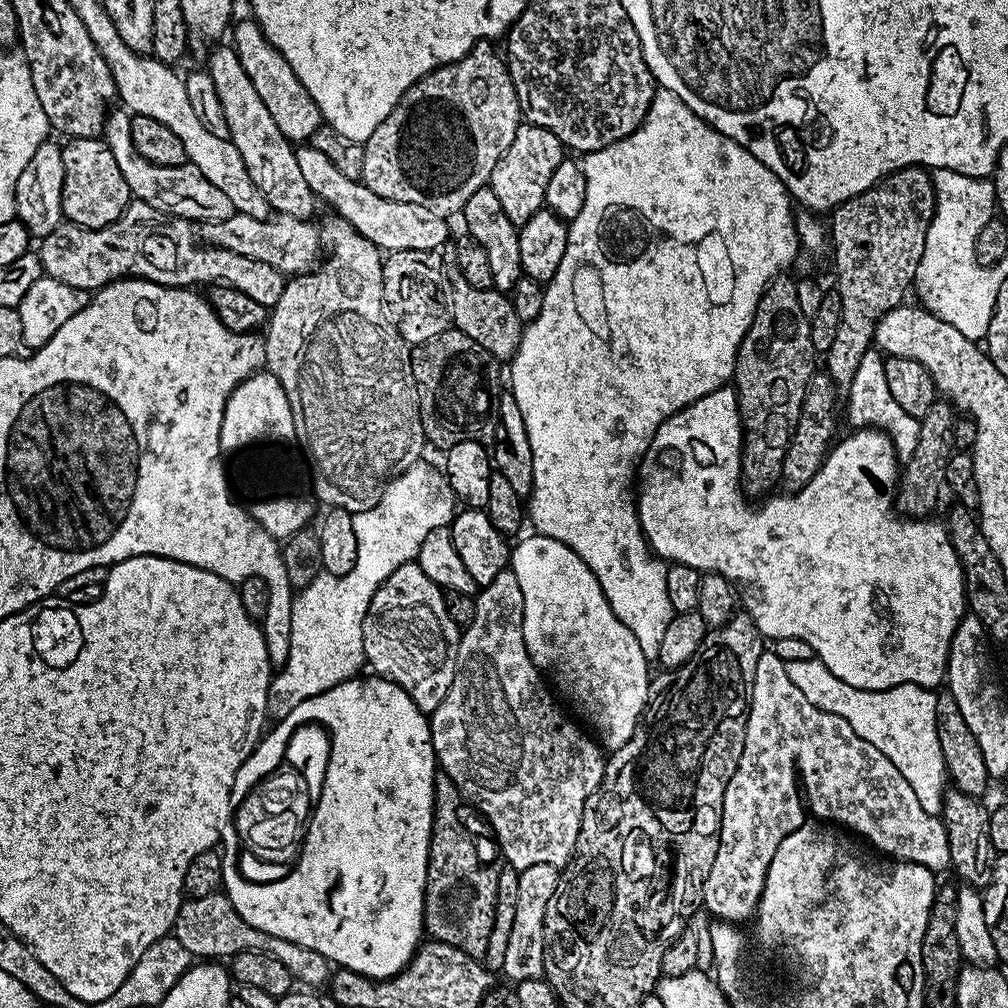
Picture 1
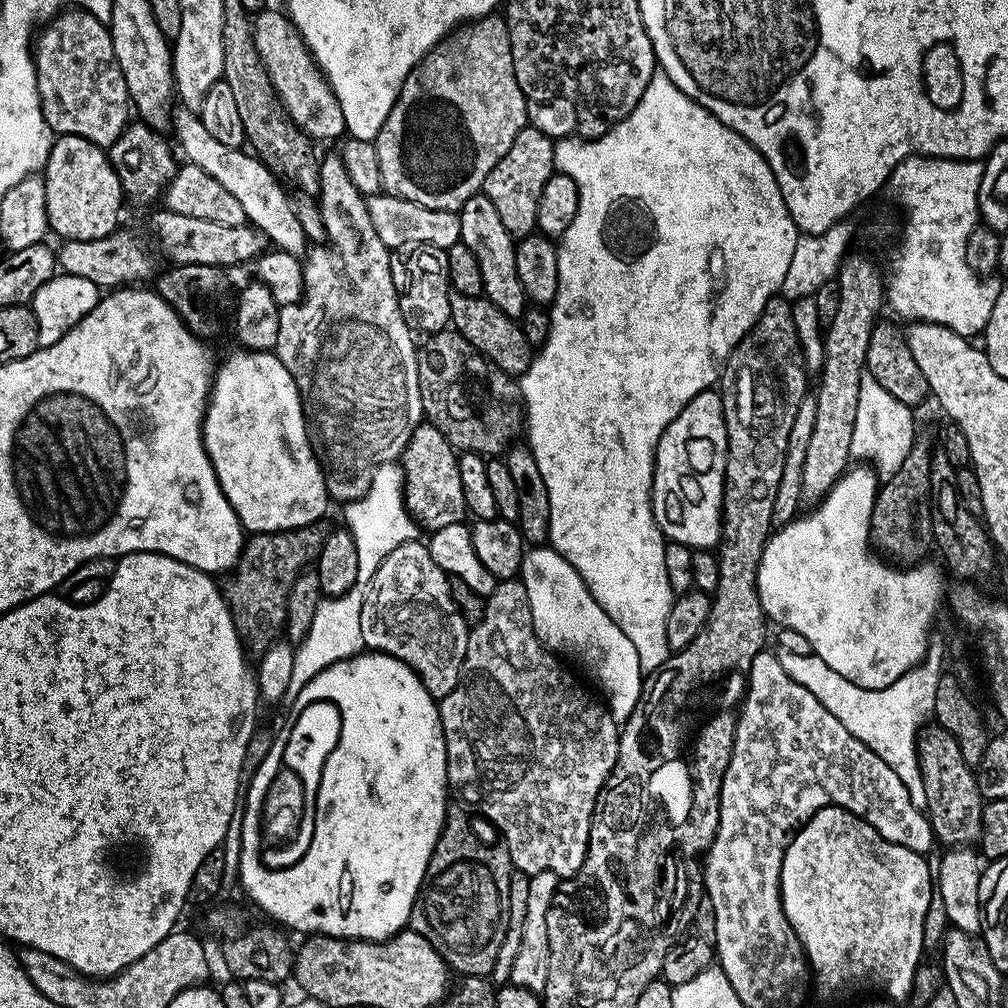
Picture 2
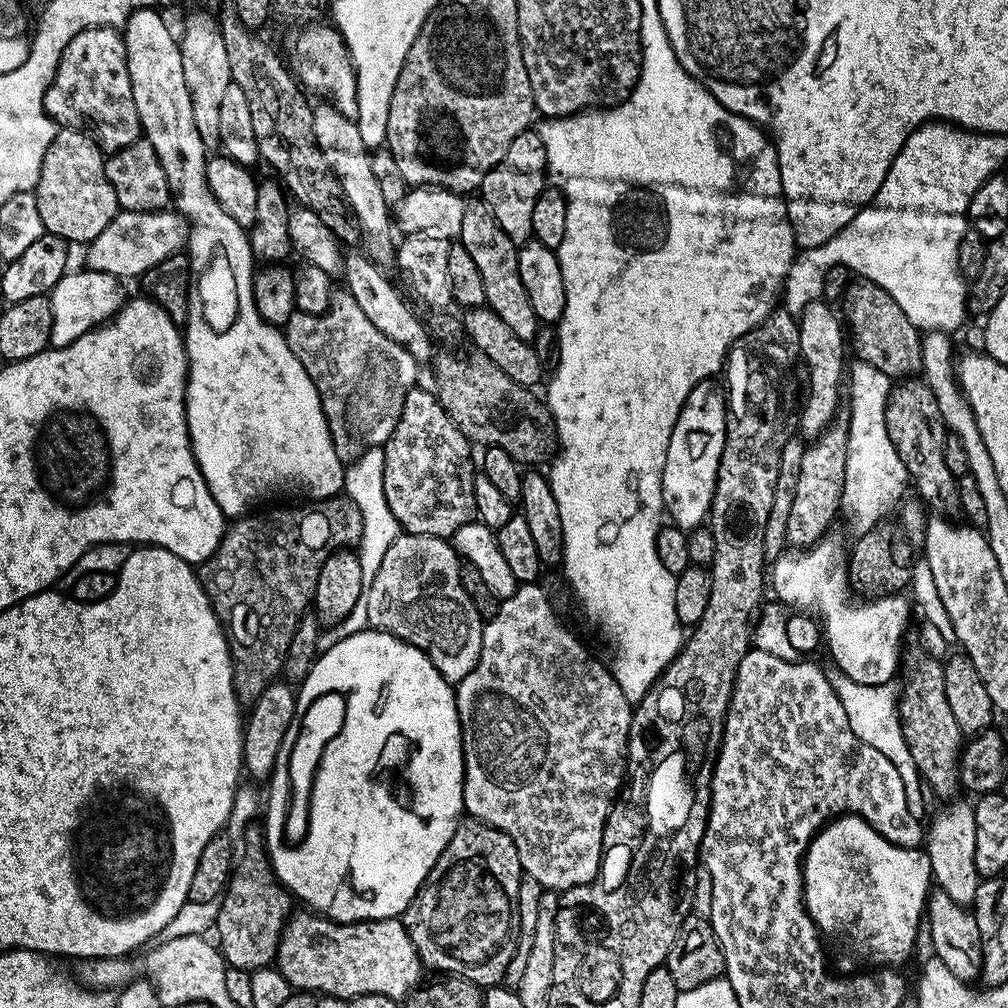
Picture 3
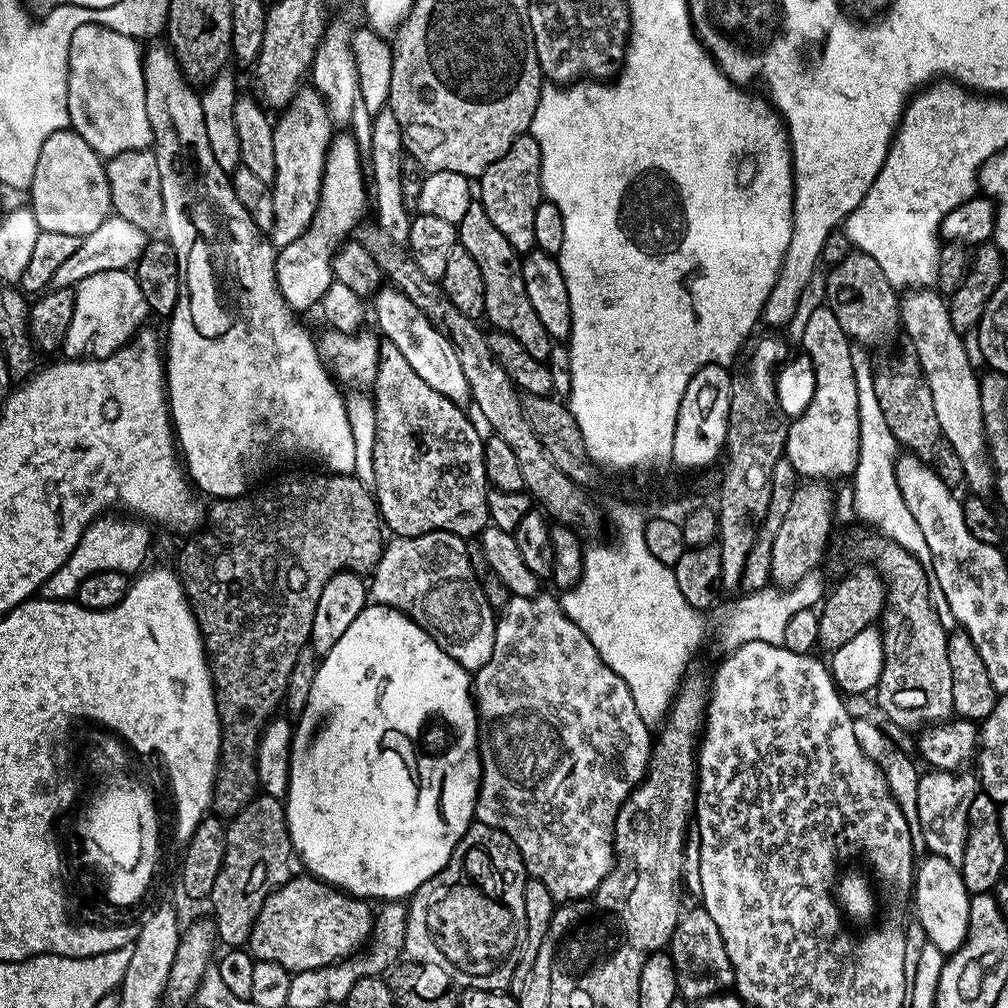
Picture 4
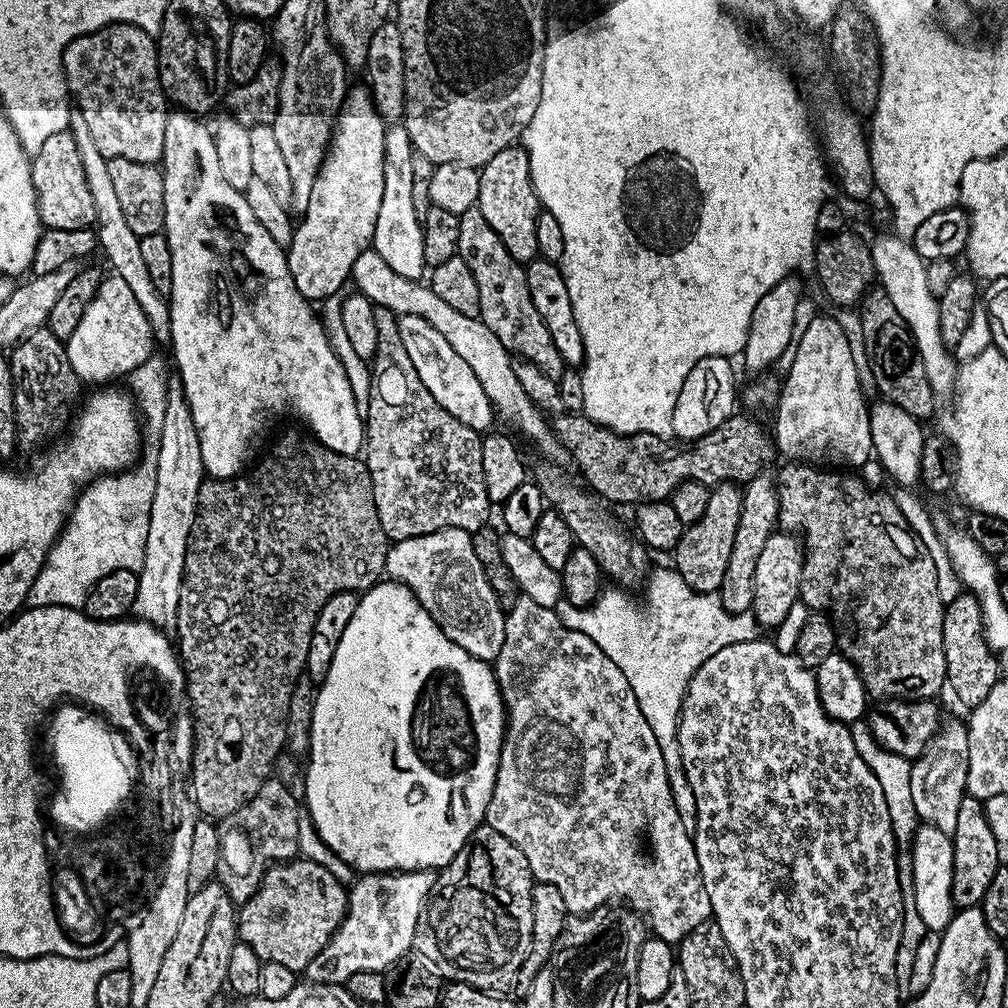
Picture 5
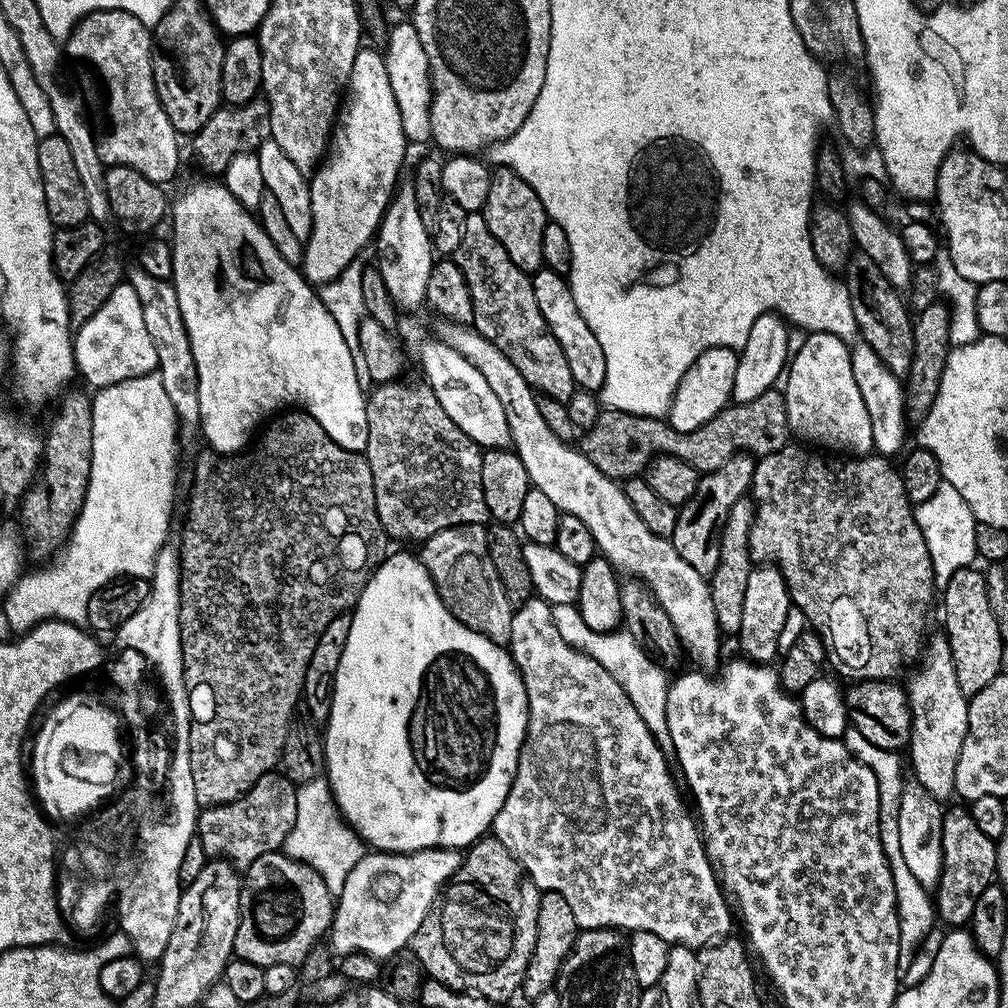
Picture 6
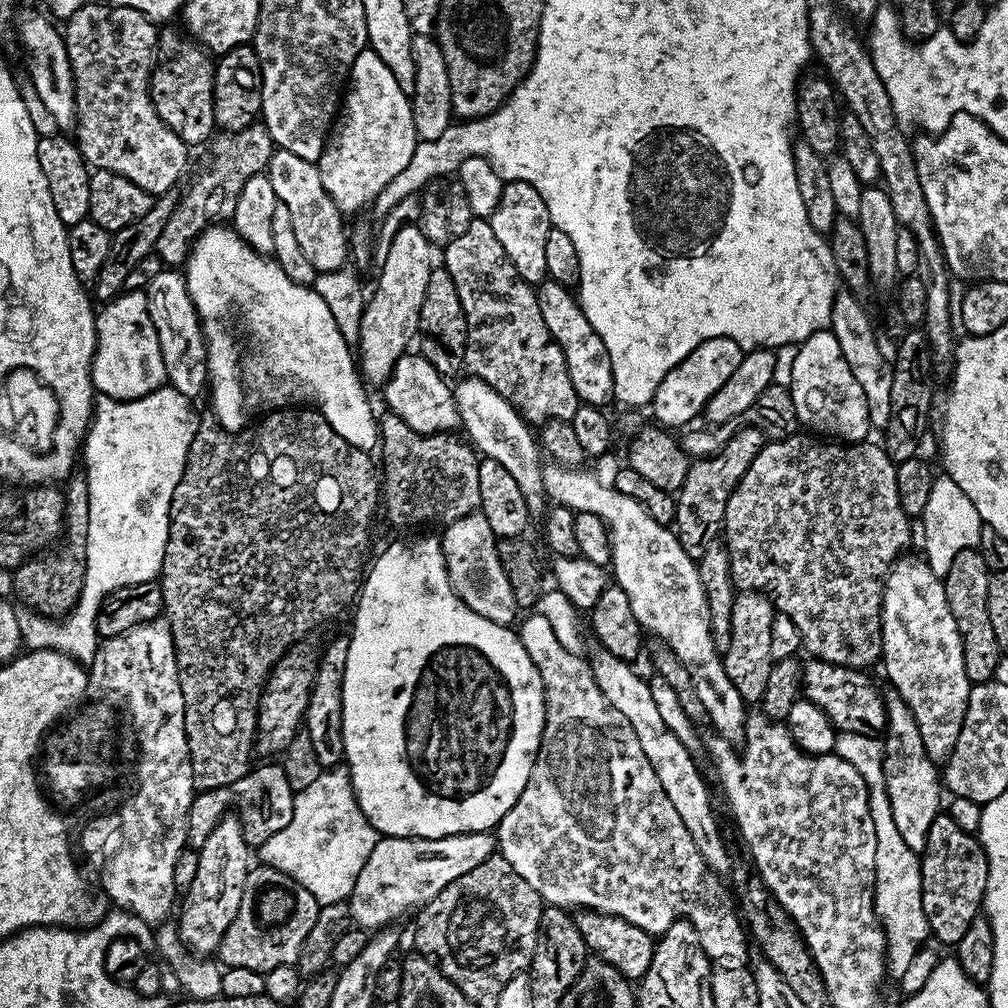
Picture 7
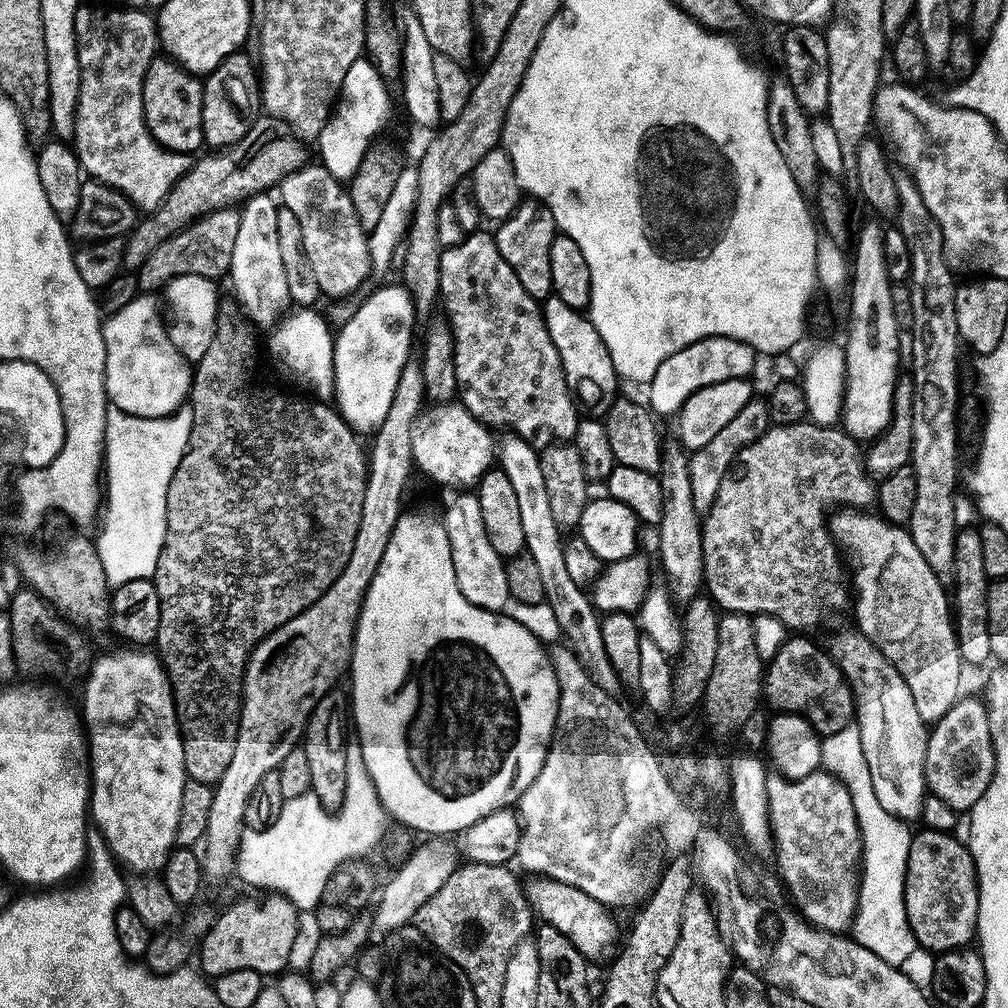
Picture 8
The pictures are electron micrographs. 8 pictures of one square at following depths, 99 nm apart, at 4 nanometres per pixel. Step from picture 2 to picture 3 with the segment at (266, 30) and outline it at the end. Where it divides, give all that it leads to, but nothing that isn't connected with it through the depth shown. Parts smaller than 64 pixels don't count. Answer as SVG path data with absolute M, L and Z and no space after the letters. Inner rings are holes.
M320 23L301 27L304 28L301 32L289 38L288 48L292 51L290 71L309 93L317 92L320 98L327 98L343 116L355 117L356 73L348 59L348 47L342 43L335 27Z

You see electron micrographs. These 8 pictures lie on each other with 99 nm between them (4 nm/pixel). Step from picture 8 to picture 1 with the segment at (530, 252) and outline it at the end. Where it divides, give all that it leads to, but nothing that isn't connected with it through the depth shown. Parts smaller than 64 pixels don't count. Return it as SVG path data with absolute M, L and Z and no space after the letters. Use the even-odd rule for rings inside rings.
M521 122L514 134L514 142L510 142L506 154L498 158L498 166L494 166L487 182L487 187L494 190L498 203L502 205L502 210L506 213L506 218L510 218L510 222L519 226L530 222L530 218L534 218L534 214L540 212L544 207L550 174L554 174L554 169L565 158L564 145L557 136L550 134L550 130Z

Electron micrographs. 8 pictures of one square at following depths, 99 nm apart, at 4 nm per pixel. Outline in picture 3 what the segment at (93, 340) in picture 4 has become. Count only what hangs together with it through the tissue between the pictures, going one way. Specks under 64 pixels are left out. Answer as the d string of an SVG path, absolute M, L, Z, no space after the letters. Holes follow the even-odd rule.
M69 270L65 272L64 277L52 287L50 299L52 302L51 347L53 348L70 346L70 342L82 338L82 334L86 334L92 328L99 328L120 310L121 281L105 272L83 271Z

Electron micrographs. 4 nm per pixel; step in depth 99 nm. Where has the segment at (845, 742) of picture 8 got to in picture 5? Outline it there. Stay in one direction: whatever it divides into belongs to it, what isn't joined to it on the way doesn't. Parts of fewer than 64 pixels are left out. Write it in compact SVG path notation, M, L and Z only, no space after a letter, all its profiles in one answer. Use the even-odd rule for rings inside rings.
M857 722L851 725L854 746L858 746L858 754L862 754L862 762L870 766L874 778L878 778L878 786L882 786L882 795L886 798L886 810L890 810L890 826L896 839L896 861L898 862L898 882L904 891L904 921L902 922L902 938L898 946L896 959L896 984L902 990L910 989L910 970L914 967L914 954L918 954L918 942L926 939L926 929L922 917L918 915L918 906L914 906L914 878L912 877L912 836L918 827L918 817L914 810L914 797L910 795L910 770L912 761L883 748L872 737L867 723Z

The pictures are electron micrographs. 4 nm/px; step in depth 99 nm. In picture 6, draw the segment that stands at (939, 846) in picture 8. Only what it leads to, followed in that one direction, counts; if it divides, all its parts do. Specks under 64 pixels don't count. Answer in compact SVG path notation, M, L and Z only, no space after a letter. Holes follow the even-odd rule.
M948 808L942 818L942 874L938 886L934 890L934 907L937 917L941 921L945 920L948 926L964 926L969 923L974 914L974 906L978 903L978 898L982 890L986 890L988 884L993 883L997 875L996 870L996 849L997 841L992 840L986 834L982 834L982 829L978 822L974 822L971 811L964 808Z

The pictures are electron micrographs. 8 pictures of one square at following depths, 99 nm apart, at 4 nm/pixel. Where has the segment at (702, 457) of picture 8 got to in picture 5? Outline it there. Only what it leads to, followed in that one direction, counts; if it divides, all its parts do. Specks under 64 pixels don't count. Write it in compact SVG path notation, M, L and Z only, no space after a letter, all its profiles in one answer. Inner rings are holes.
M736 482L715 485L710 491L710 502L698 522L687 525L674 550L676 573L696 592L719 593L726 565L730 563L730 550L734 546L734 534L738 530L738 518L742 514L741 485Z

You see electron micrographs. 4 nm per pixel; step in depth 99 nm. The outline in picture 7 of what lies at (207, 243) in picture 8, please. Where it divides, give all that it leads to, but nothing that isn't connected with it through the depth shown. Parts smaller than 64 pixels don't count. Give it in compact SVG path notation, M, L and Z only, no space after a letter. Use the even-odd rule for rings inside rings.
M257 122L237 132L217 131L212 139L207 141L204 150L200 173L193 178L192 185L185 190L184 196L182 192L174 214L170 214L156 243L154 252L160 257L161 265L183 265L192 251L193 244L205 228L217 222L231 221L242 186L250 177L259 176L267 169L274 145L268 127Z

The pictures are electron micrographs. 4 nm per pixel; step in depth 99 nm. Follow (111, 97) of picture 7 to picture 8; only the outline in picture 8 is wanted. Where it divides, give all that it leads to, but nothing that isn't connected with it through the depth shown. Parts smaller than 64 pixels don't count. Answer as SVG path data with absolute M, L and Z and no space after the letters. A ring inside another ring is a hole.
M82 6L76 11L74 30L76 31L76 49L78 50L78 62L80 63L80 97L76 103L74 147L76 156L80 160L81 169L83 169L93 181L101 184L109 184L112 188L117 188L119 192L124 193L124 195L136 205L137 209L151 210L156 207L159 201L167 196L172 185L175 184L177 180L181 180L181 178L184 177L184 173L187 172L194 163L191 155L182 152L171 152L170 149L157 144L156 139L149 134L148 127L144 121L144 111L142 110L142 86L146 78L146 70L158 52L157 21L153 19L153 17L151 20L146 13L139 12L136 8L88 8L88 6Z

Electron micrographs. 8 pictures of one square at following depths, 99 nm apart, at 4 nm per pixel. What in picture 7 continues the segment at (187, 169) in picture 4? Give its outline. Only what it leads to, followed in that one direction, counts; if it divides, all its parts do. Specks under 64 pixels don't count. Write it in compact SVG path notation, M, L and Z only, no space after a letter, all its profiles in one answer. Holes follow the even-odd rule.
M209 226L200 233L200 237L196 239L192 246L192 251L188 254L186 261L186 283L188 293L194 302L196 312L202 321L204 330L204 339L208 345L208 384L210 392L212 388L212 408L211 415L215 416L220 425L227 432L242 432L246 425L251 421L248 412L254 410L262 410L261 412L269 412L293 406L313 406L316 410L323 414L323 417L333 426L335 433L346 439L352 446L357 446L364 452L372 452L379 445L379 423L377 417L372 412L370 402L366 396L366 392L360 382L360 378L356 372L356 366L352 358L351 347L346 343L344 337L340 334L336 321L332 316L332 312L328 309L328 305L324 302L318 293L309 285L294 283L285 274L285 271L276 265L275 259L269 258L263 252L253 250L240 235L236 233L236 229L231 226ZM234 323L238 324L246 332L246 346L242 350L240 358L240 338L235 334Z

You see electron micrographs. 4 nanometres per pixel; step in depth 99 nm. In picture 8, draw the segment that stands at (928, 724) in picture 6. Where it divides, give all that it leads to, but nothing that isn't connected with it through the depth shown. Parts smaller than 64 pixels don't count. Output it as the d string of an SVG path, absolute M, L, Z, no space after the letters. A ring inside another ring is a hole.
M836 510L831 513L830 527L832 539L843 550L850 561L850 580L854 585L856 624L858 631L866 637L878 650L882 650L884 657L892 663L894 670L902 674L906 686L910 686L910 694L914 698L914 706L918 714L922 714L925 722L935 722L961 699L960 668L962 661L958 642L956 641L956 625L954 612L950 607L950 596L946 593L946 586L936 577L934 570L922 558L922 550L914 546L912 533L907 527L890 524L883 516L873 514L868 510Z

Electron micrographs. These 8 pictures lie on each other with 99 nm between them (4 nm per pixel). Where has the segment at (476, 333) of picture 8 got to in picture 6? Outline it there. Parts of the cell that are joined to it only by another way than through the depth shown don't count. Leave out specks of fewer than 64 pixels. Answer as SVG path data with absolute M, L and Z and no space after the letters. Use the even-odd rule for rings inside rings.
M468 214L463 219L464 233L454 259L470 286L474 306L471 327L506 354L537 393L568 401L578 391L574 374L570 374L570 365L566 363L566 354L562 354L562 346L558 346L558 338L550 334L538 310L531 275L510 262L510 254L506 254L502 242L490 234L490 226L486 226L483 215Z

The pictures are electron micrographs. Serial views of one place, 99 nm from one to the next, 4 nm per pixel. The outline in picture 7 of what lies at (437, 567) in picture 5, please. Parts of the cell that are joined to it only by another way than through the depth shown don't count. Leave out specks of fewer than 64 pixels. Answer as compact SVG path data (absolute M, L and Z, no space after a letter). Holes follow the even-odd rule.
M477 510L449 523L443 530L444 561L458 598L470 606L470 610L482 614L482 618L511 625L517 619L518 609L514 594L510 594L510 582L506 582L506 570L502 570L502 562L498 558L498 537L494 530L490 530L490 522L486 522L484 515Z

